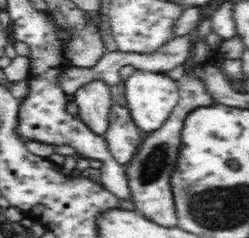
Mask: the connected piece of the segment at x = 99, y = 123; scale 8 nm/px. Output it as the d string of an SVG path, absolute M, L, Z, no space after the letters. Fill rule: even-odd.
M90 79L73 93L78 116L94 133L103 134L108 127L111 107L109 86L104 80Z

